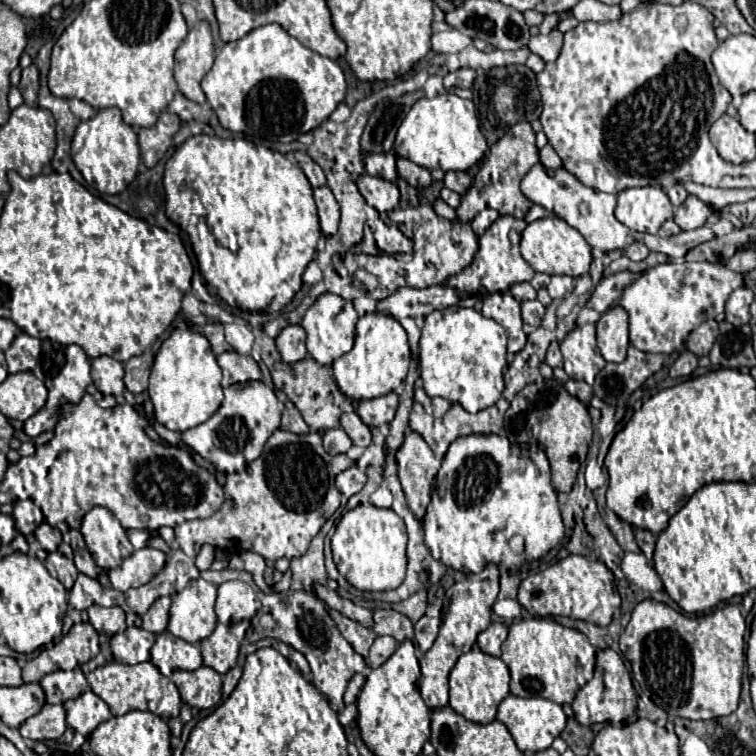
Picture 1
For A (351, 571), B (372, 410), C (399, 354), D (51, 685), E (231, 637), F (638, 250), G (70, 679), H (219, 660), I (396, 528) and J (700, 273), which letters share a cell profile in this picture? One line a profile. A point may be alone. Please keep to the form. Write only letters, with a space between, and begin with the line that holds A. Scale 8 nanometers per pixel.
A I
B
C
D G
E H
F
J

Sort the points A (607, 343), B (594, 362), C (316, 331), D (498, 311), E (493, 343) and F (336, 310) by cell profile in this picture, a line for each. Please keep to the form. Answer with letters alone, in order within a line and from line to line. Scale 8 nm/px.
A
B
C F
D
E

